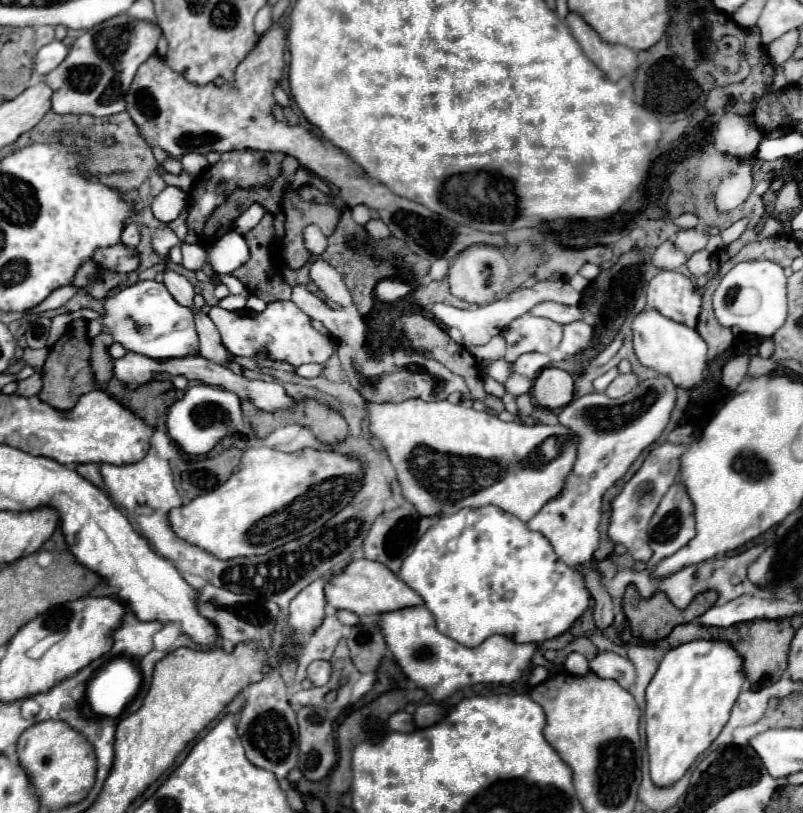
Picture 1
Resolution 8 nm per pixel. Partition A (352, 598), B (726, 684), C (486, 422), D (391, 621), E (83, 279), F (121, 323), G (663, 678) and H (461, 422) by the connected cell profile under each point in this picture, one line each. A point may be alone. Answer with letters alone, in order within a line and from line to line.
A
B G
C H
D
E
F

